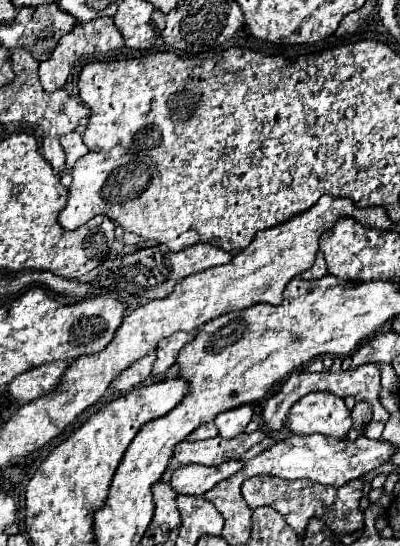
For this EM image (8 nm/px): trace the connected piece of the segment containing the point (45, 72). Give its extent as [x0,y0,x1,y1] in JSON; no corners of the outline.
[40,17,124,93]

